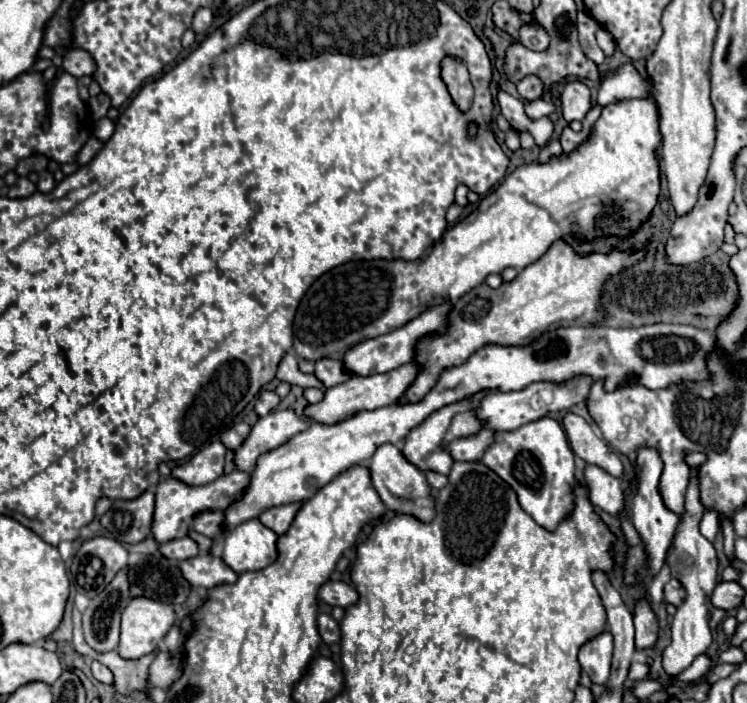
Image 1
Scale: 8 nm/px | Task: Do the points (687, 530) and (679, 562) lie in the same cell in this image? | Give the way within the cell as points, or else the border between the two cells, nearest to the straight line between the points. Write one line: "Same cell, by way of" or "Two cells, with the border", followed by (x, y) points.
Same cell, by way of (680, 546)

